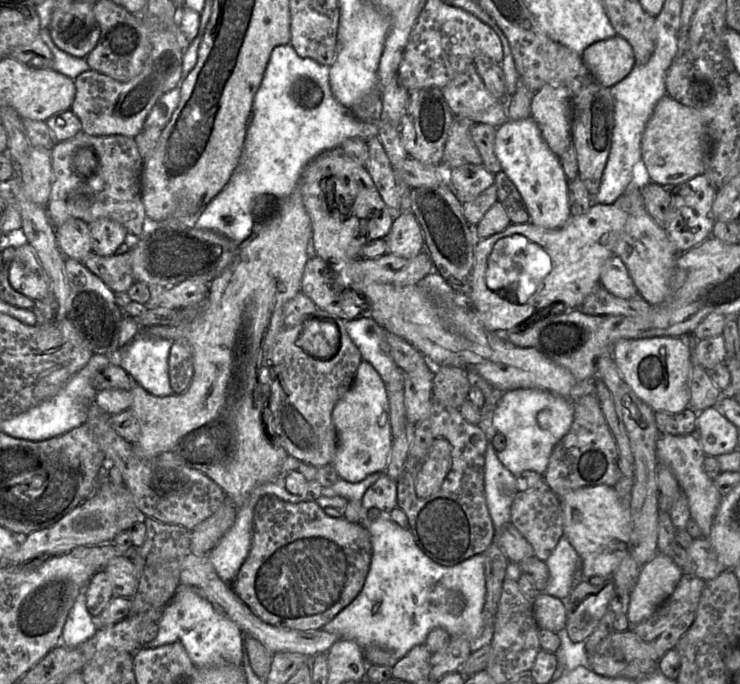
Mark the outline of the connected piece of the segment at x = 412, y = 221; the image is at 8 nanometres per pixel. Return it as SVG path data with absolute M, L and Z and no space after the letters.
M402 210L399 216L394 216L391 230L385 237L388 253L403 258L413 258L424 248L424 235L420 224L411 211Z

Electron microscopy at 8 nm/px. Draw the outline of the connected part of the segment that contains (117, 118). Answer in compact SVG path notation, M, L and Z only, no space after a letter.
M143 10L140 17L148 30L151 50L138 75L122 82L88 70L74 79L76 92L70 110L80 119L85 134L134 138L144 129L146 118L160 98L168 91L180 87L182 59L190 43L181 31L179 13L154 13L153 16Z

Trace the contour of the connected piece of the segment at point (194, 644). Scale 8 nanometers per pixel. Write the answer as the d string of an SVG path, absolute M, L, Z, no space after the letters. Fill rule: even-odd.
M179 585L173 598L164 607L157 624L156 637L142 646L158 647L180 642L196 667L242 665L244 642L242 630L235 622L221 615L209 601L189 587Z

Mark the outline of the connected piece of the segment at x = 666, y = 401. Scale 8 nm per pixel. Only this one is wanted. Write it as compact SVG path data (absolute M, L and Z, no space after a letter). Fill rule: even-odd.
M687 337L621 339L612 348L621 378L654 412L679 413L690 405L691 347Z

